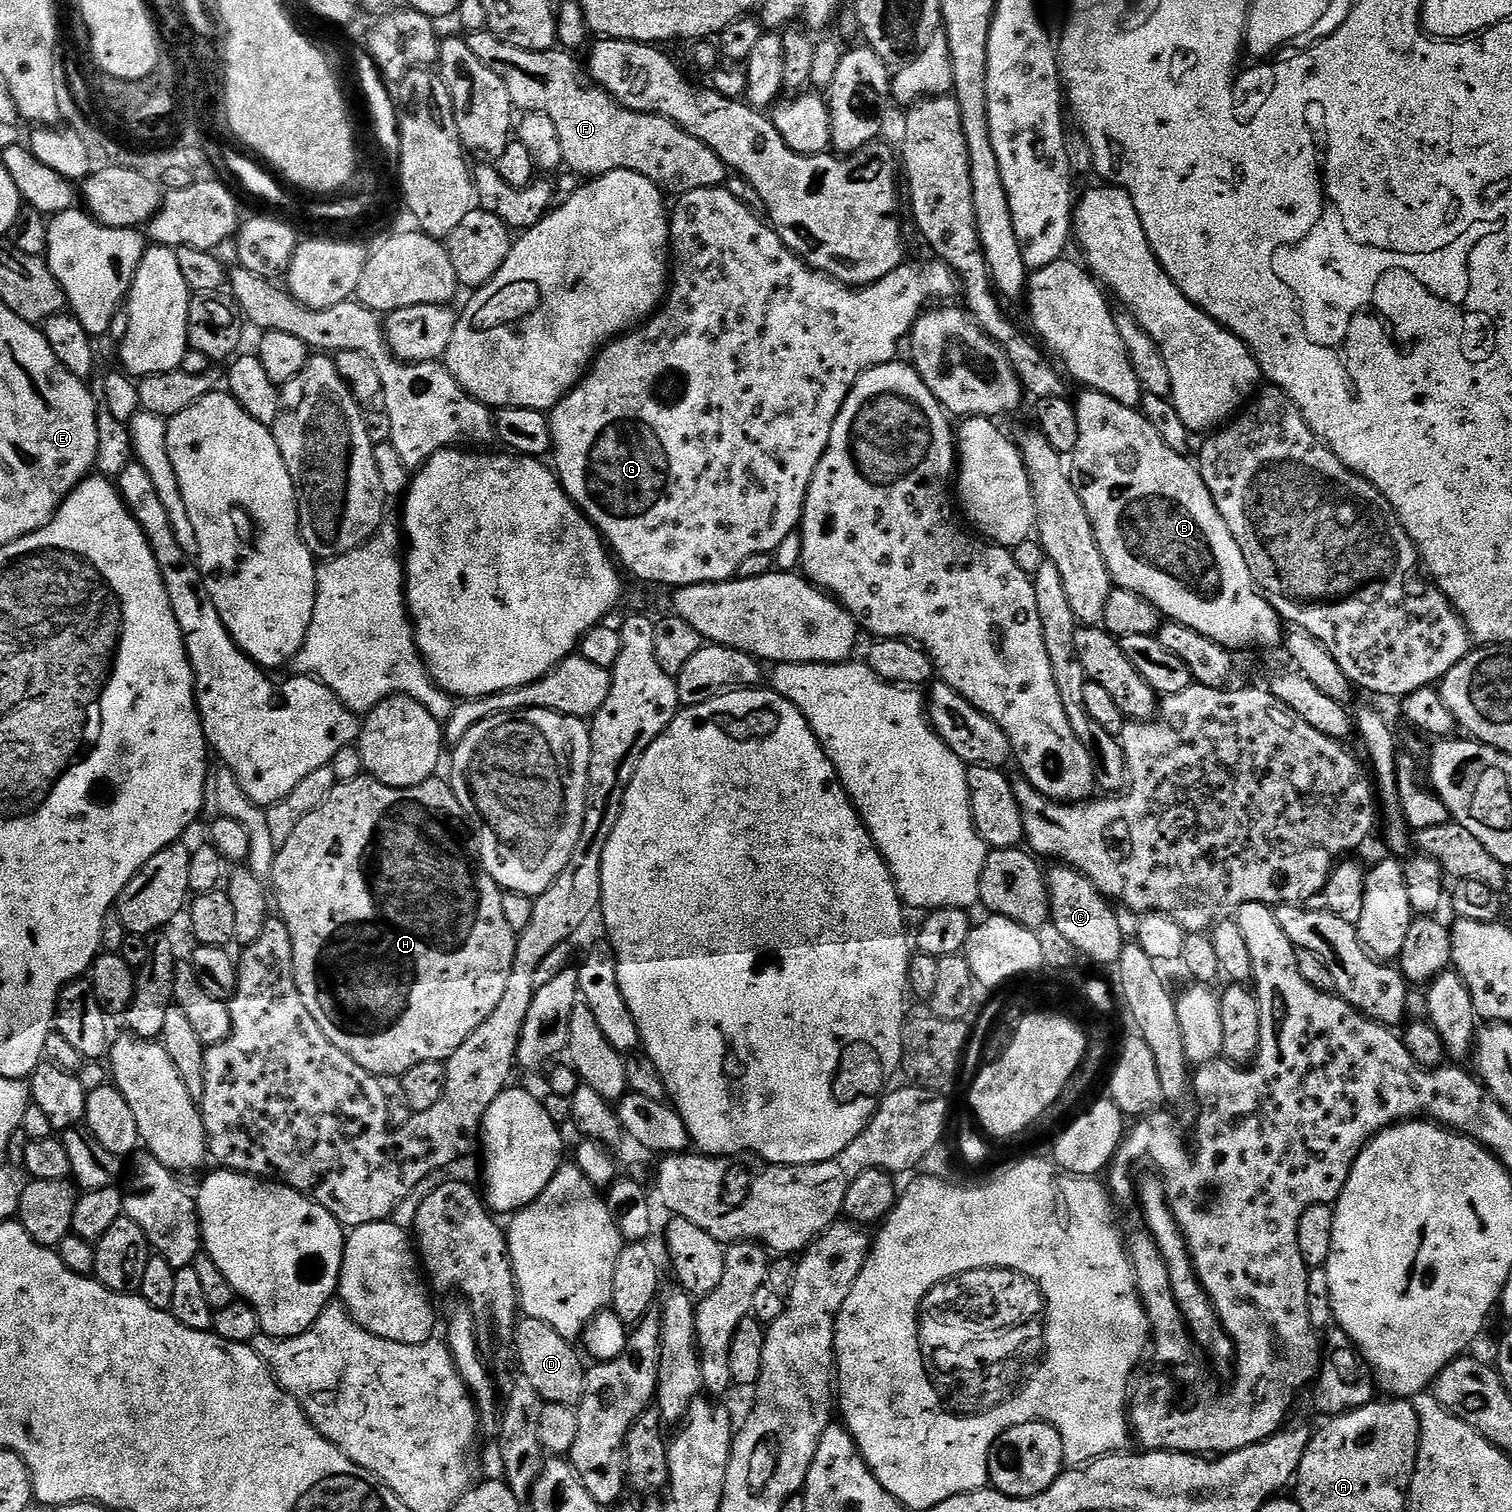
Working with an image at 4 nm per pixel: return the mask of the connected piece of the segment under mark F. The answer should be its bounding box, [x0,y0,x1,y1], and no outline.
[467,30,728,196]

